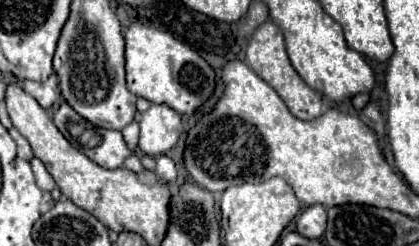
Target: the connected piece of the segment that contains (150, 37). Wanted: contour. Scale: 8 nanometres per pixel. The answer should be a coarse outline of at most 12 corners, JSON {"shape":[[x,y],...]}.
{"shape":[[125,30],[127,88],[193,116],[215,70],[173,34]]}

